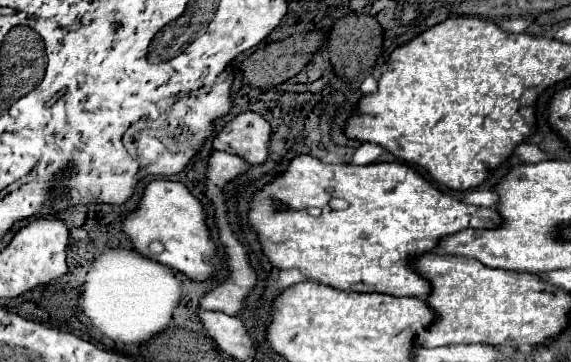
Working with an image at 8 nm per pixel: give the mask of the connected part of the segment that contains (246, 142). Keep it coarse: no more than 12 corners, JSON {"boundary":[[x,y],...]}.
{"boundary":[[239,114],[213,140],[215,150],[251,166],[269,158],[271,124]]}

